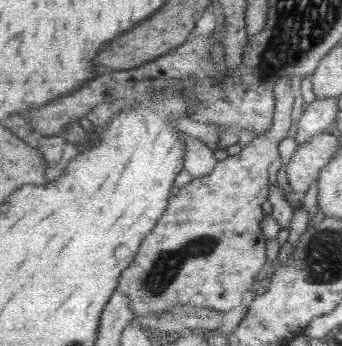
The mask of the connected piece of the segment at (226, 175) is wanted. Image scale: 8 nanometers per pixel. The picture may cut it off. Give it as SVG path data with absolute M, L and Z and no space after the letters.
M290 78L280 81L275 87L276 94L276 109L275 109L275 122L270 130L262 136L258 136L254 141L242 148L239 154L228 156L227 158L220 160L216 165L215 170L203 178L194 178L188 185L181 187L179 192L171 197L170 205L164 212L162 218L156 224L154 230L144 238L143 244L140 246L139 253L135 257L135 261L131 263L131 266L123 271L122 277L120 277L120 284L117 287L120 291L125 291L125 294L130 298L133 312L137 316L150 317L151 315L160 315L161 313L167 313L169 309L172 309L175 305L195 305L196 307L208 307L216 311L227 312L238 305L242 305L242 299L246 295L246 291L251 291L258 285L258 280L262 275L262 267L266 265L266 237L262 233L262 219L264 219L264 209L262 209L262 203L269 201L269 194L271 189L268 185L268 167L280 157L278 152L278 143L282 139L288 137L288 131L292 127L292 107L296 103L296 97L292 90L292 83Z

